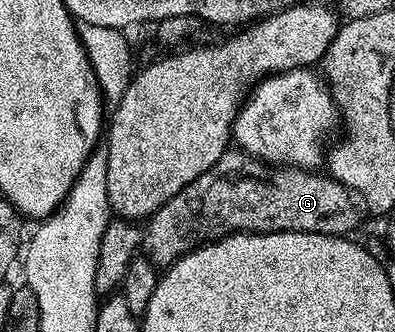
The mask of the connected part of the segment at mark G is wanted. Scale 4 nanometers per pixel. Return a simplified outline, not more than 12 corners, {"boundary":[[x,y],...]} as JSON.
{"boundary":[[236,147],[143,229],[168,267],[232,233],[352,234],[361,194]]}

